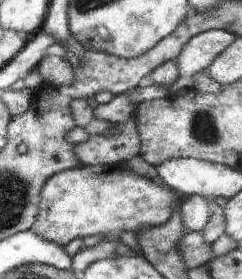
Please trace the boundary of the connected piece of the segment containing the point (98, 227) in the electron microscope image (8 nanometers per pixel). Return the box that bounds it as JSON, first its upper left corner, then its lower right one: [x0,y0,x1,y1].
[30,164,184,248]

